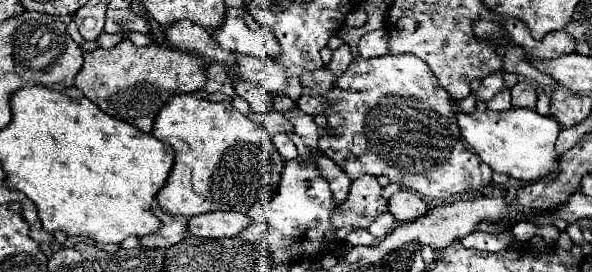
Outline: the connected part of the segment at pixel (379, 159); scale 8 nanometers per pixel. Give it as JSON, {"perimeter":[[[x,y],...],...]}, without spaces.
{"perimeter":[[[404,53],[404,55],[384,55],[384,57],[376,57],[376,59],[354,59],[354,63],[338,77],[336,85],[326,93],[326,95],[318,95],[318,97],[308,97],[308,95],[302,95],[298,99],[298,107],[304,111],[304,113],[326,113],[328,117],[328,123],[326,123],[326,129],[332,129],[334,133],[332,135],[322,135],[318,145],[320,145],[320,151],[326,155],[326,157],[332,157],[332,161],[336,161],[344,171],[348,171],[348,177],[350,179],[358,179],[360,175],[386,175],[392,183],[400,183],[404,185],[406,189],[422,195],[422,197],[428,197],[428,199],[446,199],[450,195],[456,195],[456,193],[464,193],[464,191],[478,191],[484,187],[482,183],[482,169],[480,169],[480,157],[470,149],[470,145],[464,141],[460,129],[456,125],[450,125],[448,123],[448,111],[458,111],[454,107],[454,101],[448,99],[448,93],[438,85],[434,73],[428,69],[428,65],[424,65],[424,61],[420,61],[416,55],[410,55],[410,53]]]}

